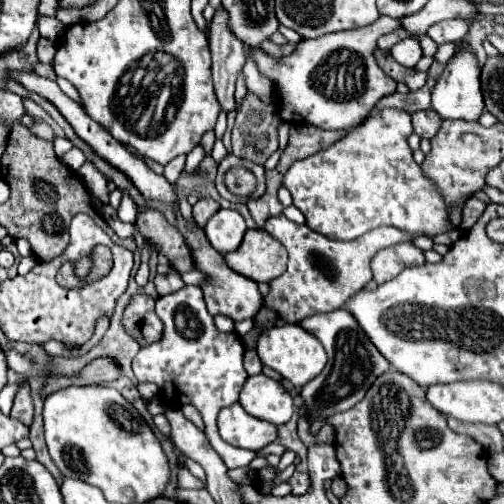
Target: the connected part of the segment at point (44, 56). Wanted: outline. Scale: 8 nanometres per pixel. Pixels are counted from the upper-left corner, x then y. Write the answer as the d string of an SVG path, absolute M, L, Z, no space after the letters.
M40 37L40 41L38 41L38 59L42 63L52 63L54 53L56 53L56 43L52 43L50 39Z

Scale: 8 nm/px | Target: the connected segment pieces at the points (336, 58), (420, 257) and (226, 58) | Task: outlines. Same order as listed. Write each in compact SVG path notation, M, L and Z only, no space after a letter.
M380 17L362 29L328 33L318 39L302 39L294 53L280 59L270 57L262 47L252 47L250 57L254 59L260 75L270 79L276 89L276 107L280 117L290 121L292 111L294 121L320 129L346 129L362 123L380 97L396 91L396 81L382 73L372 53L378 37L384 33L382 27L392 27L394 31L400 27L400 21Z
M398 243L378 251L372 259L372 273L378 285L394 279L402 269L424 263L424 253L414 243Z
M224 9L214 13L208 39L212 51L212 77L214 77L216 97L222 109L228 113L230 109L234 109L234 87L238 73L242 71L242 65L246 61L246 51L242 41L238 41L230 33Z

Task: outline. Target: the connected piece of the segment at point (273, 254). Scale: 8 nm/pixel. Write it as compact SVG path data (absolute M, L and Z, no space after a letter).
M248 229L240 247L226 253L224 261L256 283L270 283L286 271L286 249L266 231Z

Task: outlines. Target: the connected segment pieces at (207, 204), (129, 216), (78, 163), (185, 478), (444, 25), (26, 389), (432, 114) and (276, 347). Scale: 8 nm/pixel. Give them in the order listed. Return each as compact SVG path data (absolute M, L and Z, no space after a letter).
M198 199L198 203L192 207L192 213L194 213L194 219L200 227L206 225L206 221L220 209L220 205L212 199Z
M125 190L121 191L122 200L117 210L118 217L126 223L135 223L136 221L136 207Z
M72 147L66 155L62 155L60 157L60 161L68 167L68 169L72 169L72 171L78 171L82 165L84 165L84 161L86 161L86 157L84 157L84 153L78 149L78 147Z
M180 467L178 485L180 485L182 489L202 489L202 487L204 487L204 483L202 483L198 477L194 477L186 467Z
M466 19L444 20L431 26L427 35L438 45L456 43L456 41L464 39L470 25L472 25L472 21L466 21Z
M20 381L10 415L14 419L20 419L22 423L30 425L32 423L32 411L34 411L34 405L32 405L32 399L30 399L30 385L26 381Z
M430 107L430 109L424 109L424 111L416 111L412 113L412 125L414 125L414 133L418 133L420 137L426 137L426 139L432 139L434 133L440 129L440 115Z
M282 325L264 331L258 339L256 351L264 365L278 371L284 379L292 381L296 389L302 389L308 381L318 377L326 365L326 351L322 349L322 343L314 339L308 331L304 331L300 325Z

